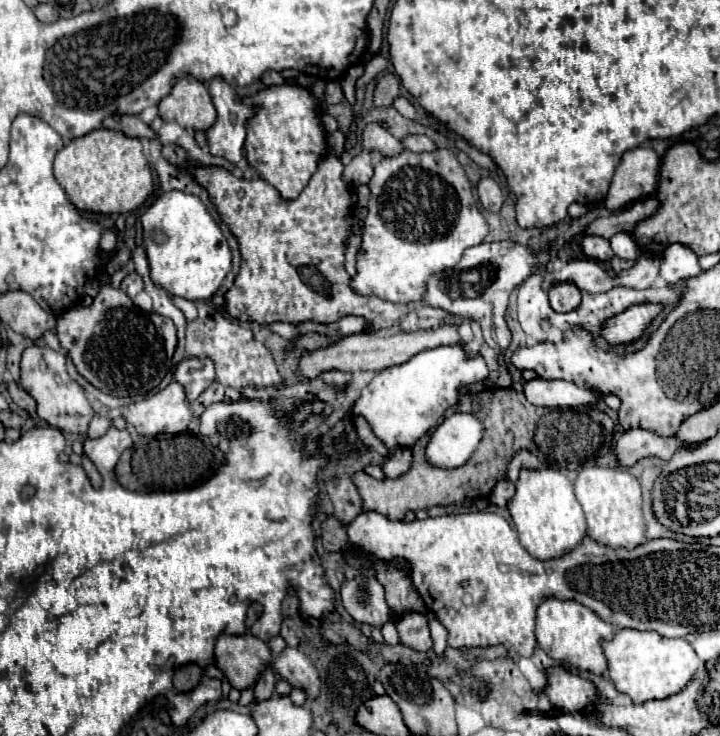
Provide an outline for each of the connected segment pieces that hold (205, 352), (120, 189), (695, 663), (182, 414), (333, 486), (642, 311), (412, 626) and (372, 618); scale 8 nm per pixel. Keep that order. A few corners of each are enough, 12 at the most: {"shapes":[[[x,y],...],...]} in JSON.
{"shapes":[[[198,301],[186,357],[240,389],[284,385],[250,329]],[[72,139],[54,177],[80,211],[136,211],[154,193],[142,143]],[[620,629],[610,679],[634,703],[680,693],[700,669],[686,639]],[[182,385],[126,407],[138,435],[186,431],[192,411]],[[348,479],[330,481],[336,519],[348,527],[362,513],[362,497]],[[662,303],[630,305],[604,321],[600,337],[630,345],[662,313]],[[420,613],[396,621],[400,643],[414,651],[430,651],[428,621]],[[376,577],[348,579],[344,609],[358,623],[382,627],[390,619]]]}

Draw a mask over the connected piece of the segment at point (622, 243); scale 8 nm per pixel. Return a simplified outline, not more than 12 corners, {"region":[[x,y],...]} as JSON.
{"region":[[628,233],[612,235],[614,253],[638,259],[638,245]]}

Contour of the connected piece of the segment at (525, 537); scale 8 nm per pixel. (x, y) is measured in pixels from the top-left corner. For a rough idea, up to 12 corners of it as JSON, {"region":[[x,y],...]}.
{"region":[[558,469],[522,471],[508,509],[534,559],[586,537],[574,485]]}

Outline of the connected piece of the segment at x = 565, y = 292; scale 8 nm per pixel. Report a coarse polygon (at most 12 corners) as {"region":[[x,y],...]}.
{"region":[[554,283],[548,289],[554,311],[572,311],[580,305],[574,283]]}

